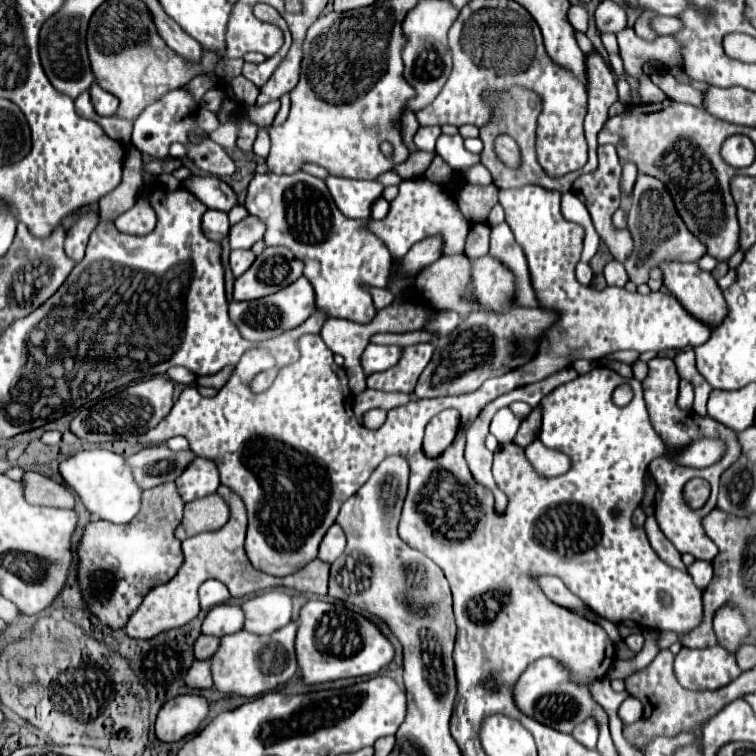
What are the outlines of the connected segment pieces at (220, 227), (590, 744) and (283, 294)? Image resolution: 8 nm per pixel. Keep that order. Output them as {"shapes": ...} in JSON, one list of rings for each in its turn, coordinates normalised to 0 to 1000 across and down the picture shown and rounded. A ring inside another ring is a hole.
{"shapes":[[[[276,276],[276,279],[269,284],[269,308],[271,308],[279,319],[292,321],[292,319],[300,313],[300,308],[303,308],[300,282]]],[[[776,951],[771,959],[771,983],[776,991],[787,991],[790,985],[790,975],[792,975],[792,964],[787,959],[784,951]]],[[[396,366],[390,374],[385,374],[382,380],[353,390],[348,396],[337,396],[337,398],[308,398],[303,403],[303,419],[306,425],[313,430],[313,435],[319,438],[319,443],[329,451],[351,451],[356,446],[364,446],[380,435],[388,435],[393,430],[398,430],[417,409],[417,393],[414,393],[414,380],[409,377],[409,372],[403,366]]]]}

